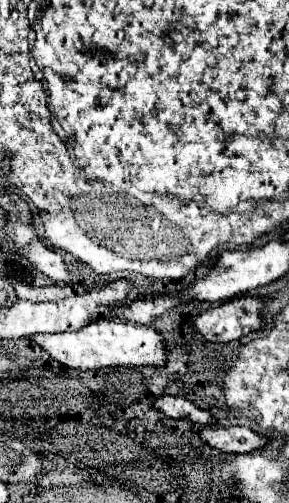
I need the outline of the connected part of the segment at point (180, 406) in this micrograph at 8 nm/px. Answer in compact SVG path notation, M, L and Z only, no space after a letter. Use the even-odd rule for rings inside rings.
M163 395L153 401L153 407L161 411L167 417L173 419L193 419L193 403L183 399L183 397L173 397L173 395Z

